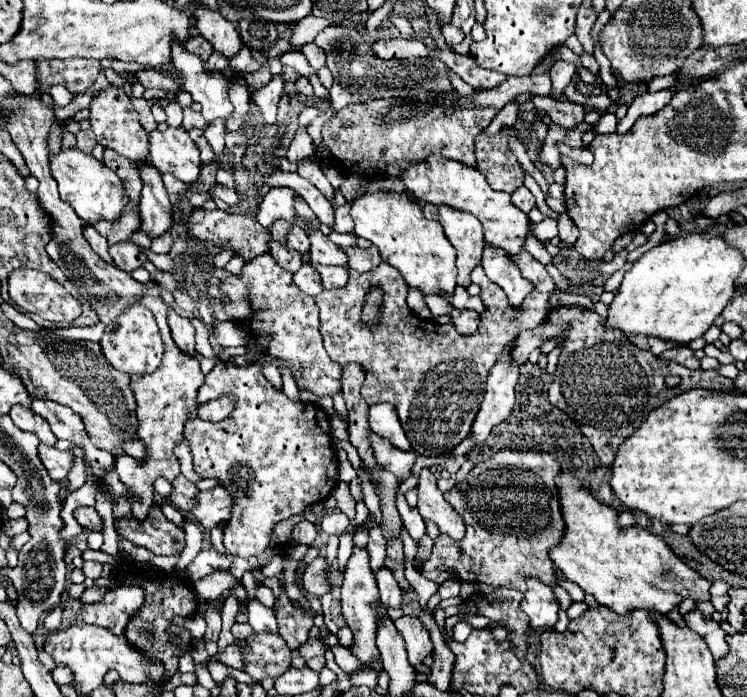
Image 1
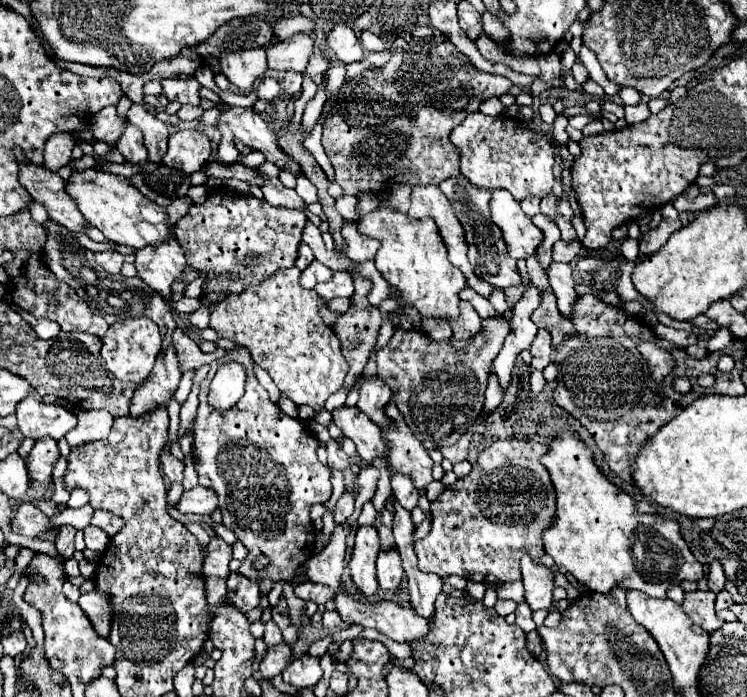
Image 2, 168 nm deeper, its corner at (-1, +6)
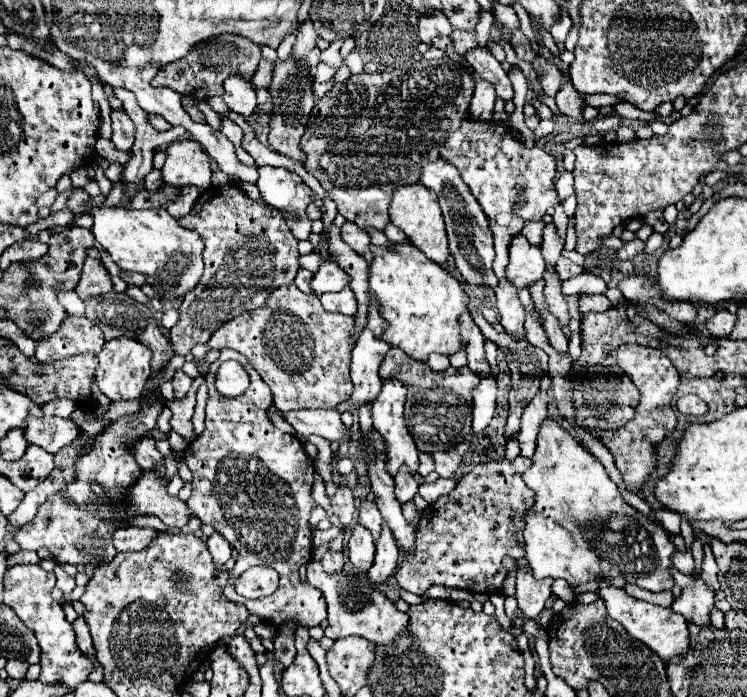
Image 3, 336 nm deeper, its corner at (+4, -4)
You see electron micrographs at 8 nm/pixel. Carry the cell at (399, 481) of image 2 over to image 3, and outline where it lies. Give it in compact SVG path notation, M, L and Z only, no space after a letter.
M407 466L399 468L399 472L395 474L395 494L397 494L397 500L403 504L403 502L409 502L413 500L413 496L417 494L417 480L413 478L413 474L407 470Z

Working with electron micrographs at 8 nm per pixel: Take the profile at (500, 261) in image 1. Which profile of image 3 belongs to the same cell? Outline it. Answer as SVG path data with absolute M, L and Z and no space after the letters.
M437 160L437 162L429 162L423 166L421 172L421 184L425 184L427 188L435 190L443 218L445 218L445 226L447 226L447 238L449 238L449 250L455 258L457 270L461 272L461 276L475 286L491 286L497 282L495 274L491 272L491 264L495 260L495 250L493 250L493 236L491 230L487 228L487 218L483 216L483 210L479 208L477 200L471 196L467 184L463 182L459 170L449 164L447 160Z

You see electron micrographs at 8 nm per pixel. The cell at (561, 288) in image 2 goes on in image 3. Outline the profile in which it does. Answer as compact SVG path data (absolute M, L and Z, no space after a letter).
M569 320L569 328L571 328L571 338L569 338L569 356L573 360L573 364L579 360L581 356L581 334L579 334L579 320Z

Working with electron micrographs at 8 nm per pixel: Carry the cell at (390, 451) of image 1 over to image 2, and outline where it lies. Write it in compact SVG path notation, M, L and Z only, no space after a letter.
M342 406L336 408L332 416L344 436L356 444L358 454L366 462L374 462L376 458L388 458L388 442L382 436L380 426L374 424L366 414L362 414L358 408Z

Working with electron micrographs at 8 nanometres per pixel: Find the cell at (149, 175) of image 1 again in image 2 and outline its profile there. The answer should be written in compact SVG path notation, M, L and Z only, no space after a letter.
M128 126L128 130L122 134L120 142L116 144L118 152L130 162L130 164L146 164L148 162L148 150L142 140L142 132L136 126Z

